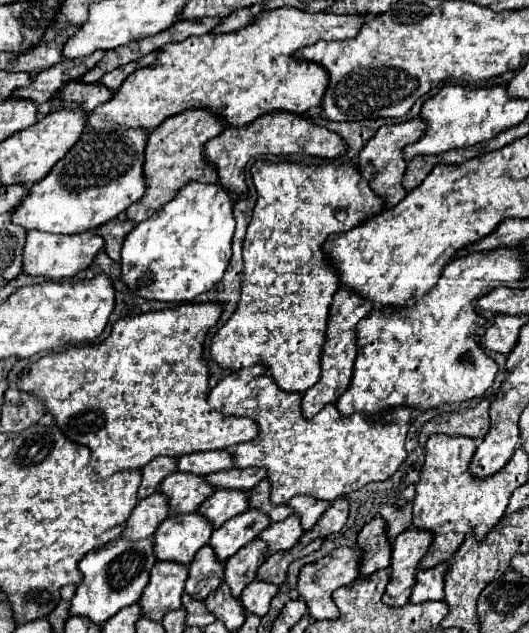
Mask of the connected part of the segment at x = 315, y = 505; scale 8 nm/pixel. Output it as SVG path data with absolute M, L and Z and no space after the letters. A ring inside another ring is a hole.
M298 496L298 498L292 498L288 502L288 506L292 506L294 512L302 518L304 530L310 530L318 522L318 518L326 512L330 502L318 502L316 498L302 498L302 496Z

